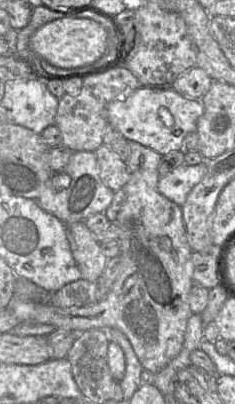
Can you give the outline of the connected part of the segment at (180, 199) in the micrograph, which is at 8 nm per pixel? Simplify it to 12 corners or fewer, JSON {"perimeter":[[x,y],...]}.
{"perimeter":[[207,160],[159,177],[158,190],[182,207],[205,176]]}

